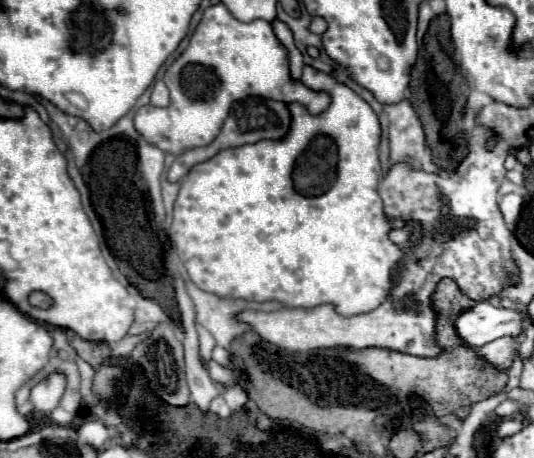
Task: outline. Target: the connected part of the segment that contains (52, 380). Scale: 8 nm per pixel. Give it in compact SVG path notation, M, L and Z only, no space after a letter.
M53 373L47 379L39 381L29 395L33 403L33 413L49 415L59 405L63 391L65 391L65 377L59 373Z

